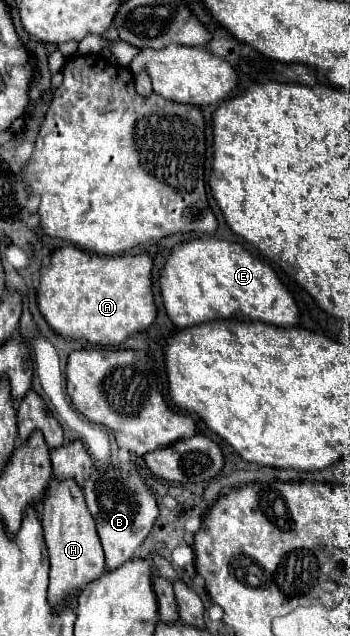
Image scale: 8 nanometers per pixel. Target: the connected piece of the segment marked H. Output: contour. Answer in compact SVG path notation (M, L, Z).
M51 476L47 492L41 504L41 522L45 530L45 544L51 560L49 574L49 602L55 606L65 604L65 598L71 596L71 606L77 604L77 596L83 586L105 572L105 554L95 530L93 516L85 504L83 490L73 478L59 480Z

